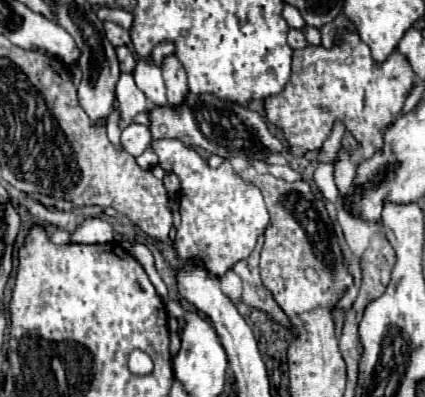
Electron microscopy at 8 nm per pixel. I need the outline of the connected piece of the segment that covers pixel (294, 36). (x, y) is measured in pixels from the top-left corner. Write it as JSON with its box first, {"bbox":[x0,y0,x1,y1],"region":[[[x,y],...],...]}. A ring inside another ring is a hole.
{"bbox":[288,29,308,49],"region":[[[290,29],[288,31],[288,45],[292,49],[304,49],[308,45],[308,41],[306,41],[306,37],[304,37],[304,33],[300,29]]]}

